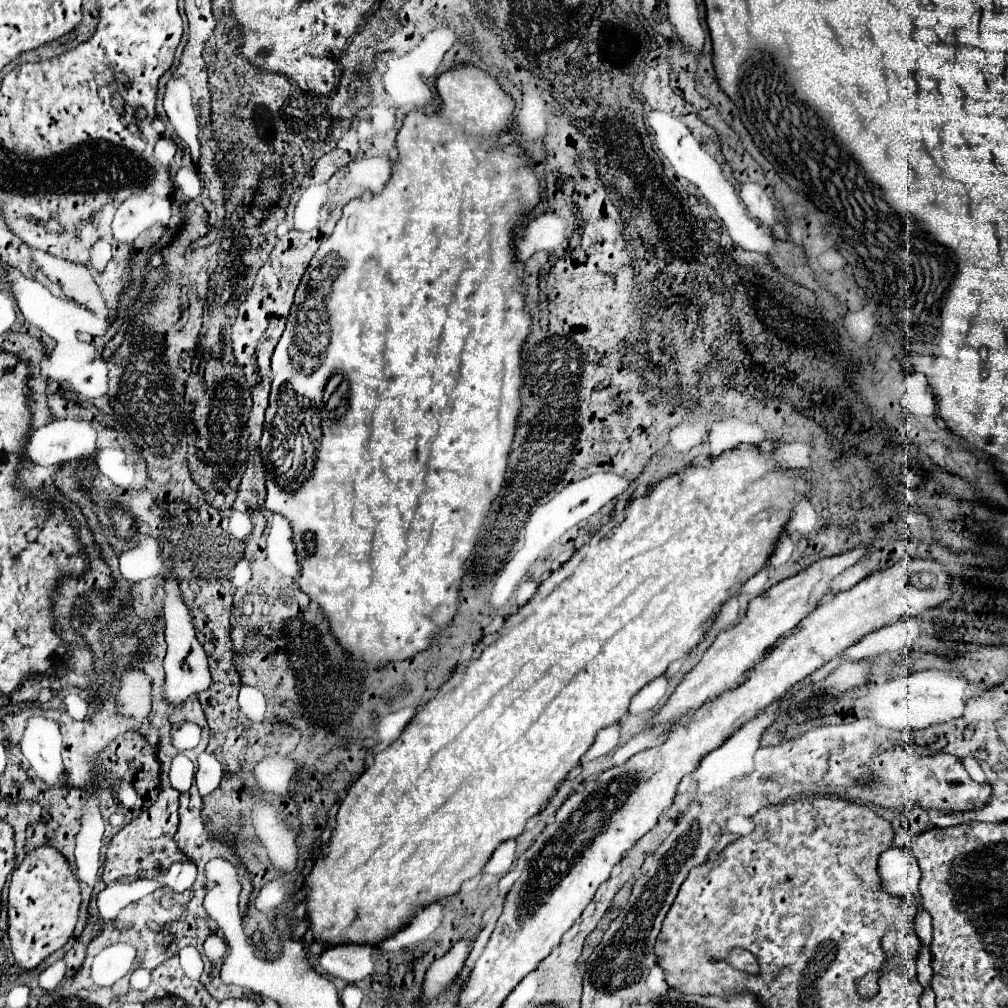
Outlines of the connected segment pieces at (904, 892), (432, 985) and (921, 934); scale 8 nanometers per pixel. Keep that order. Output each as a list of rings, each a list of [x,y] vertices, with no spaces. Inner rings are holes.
[[[888,848],[880,856],[878,876],[882,880],[882,888],[888,894],[920,898],[918,894],[920,868],[916,864],[916,858],[906,848]]]
[[[466,936],[464,940],[460,940],[446,956],[438,958],[432,962],[430,970],[426,972],[424,978],[424,1000],[432,1000],[434,996],[438,996],[442,990],[446,990],[446,986],[458,976],[458,972],[462,970],[468,954],[470,954],[470,946],[472,946],[472,938]]]
[[[920,910],[918,912],[916,932],[918,932],[918,938],[920,938],[922,946],[930,946],[930,942],[932,942],[932,934],[930,934],[930,914],[926,910]]]

